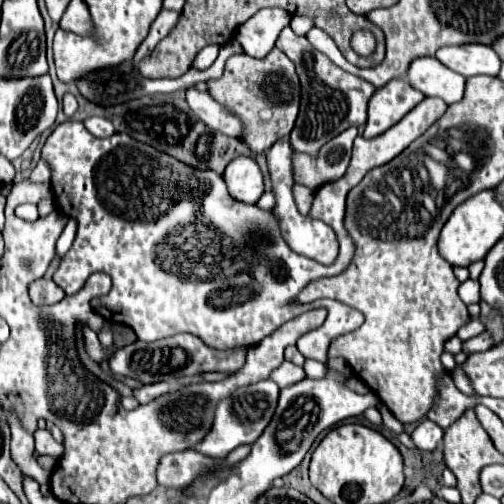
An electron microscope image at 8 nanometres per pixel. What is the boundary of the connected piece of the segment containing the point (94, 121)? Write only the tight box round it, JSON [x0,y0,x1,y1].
[84,116,114,138]

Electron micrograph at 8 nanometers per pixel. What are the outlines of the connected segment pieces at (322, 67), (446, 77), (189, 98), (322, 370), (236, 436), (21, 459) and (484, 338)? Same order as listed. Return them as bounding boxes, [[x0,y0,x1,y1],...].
[[276,26,376,158],[406,56,466,104],[186,90,242,136],[304,360,326,378],[192,380,278,460],[10,422,50,484],[462,332,494,354]]

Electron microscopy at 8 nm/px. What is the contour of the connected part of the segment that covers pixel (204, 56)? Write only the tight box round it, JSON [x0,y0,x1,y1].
[194,44,218,70]

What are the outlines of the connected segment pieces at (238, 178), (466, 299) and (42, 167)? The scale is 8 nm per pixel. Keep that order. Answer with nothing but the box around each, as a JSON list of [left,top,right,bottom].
[[222,156,264,204],[458,280,480,304],[30,160,50,182]]

